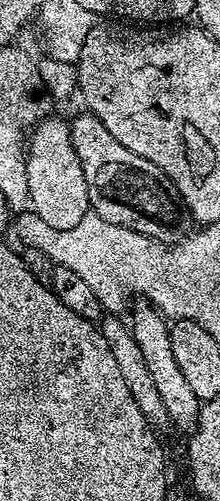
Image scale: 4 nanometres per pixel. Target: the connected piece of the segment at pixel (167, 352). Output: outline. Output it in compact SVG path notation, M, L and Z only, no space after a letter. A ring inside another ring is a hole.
M140 302L140 305L132 312L130 327L134 342L138 342L146 367L150 370L150 375L154 377L154 386L158 389L158 395L162 397L162 403L166 406L166 414L170 418L172 428L175 431L184 432L183 434L190 434L198 426L202 402L194 394L194 390L190 390L190 385L186 383L182 370L178 370L178 362L174 362L174 350L170 346L169 321L161 316L151 304Z

